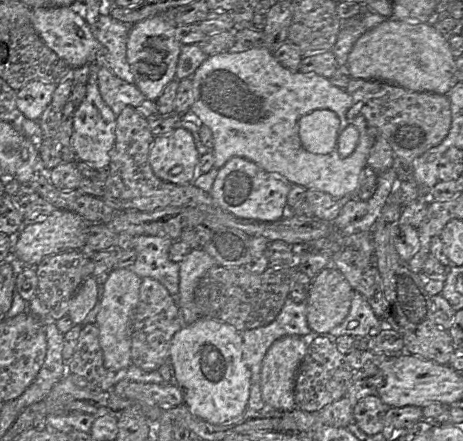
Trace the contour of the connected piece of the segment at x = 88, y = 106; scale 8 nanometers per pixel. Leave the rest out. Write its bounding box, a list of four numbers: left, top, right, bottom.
[71,64,116,171]

